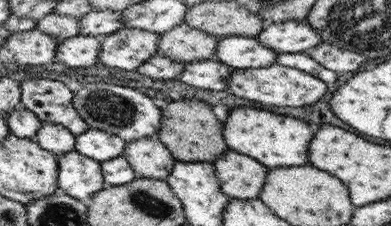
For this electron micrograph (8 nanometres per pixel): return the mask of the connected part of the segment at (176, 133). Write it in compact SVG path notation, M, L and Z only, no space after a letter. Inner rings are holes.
M192 97L169 103L162 109L162 127L157 137L165 145L177 161L185 163L209 162L214 163L220 155L227 151L223 141L223 123L215 117L215 113L205 105L205 102L191 101Z

